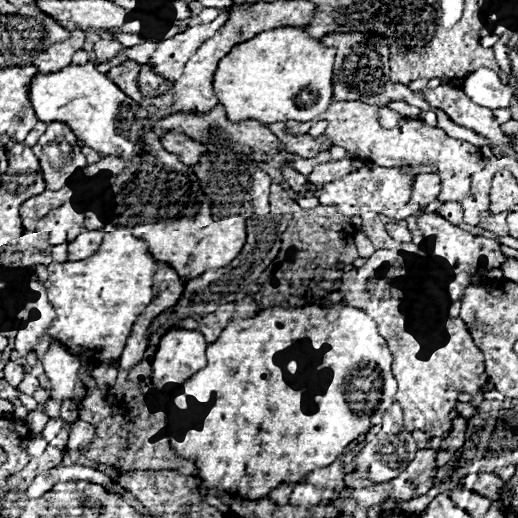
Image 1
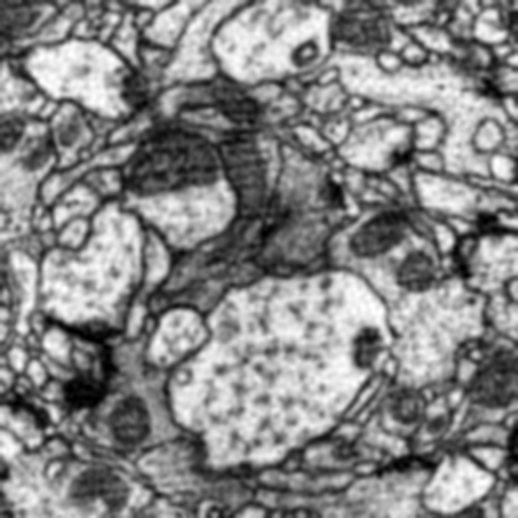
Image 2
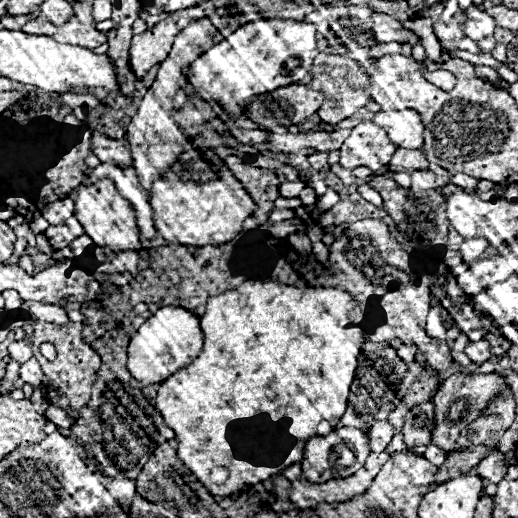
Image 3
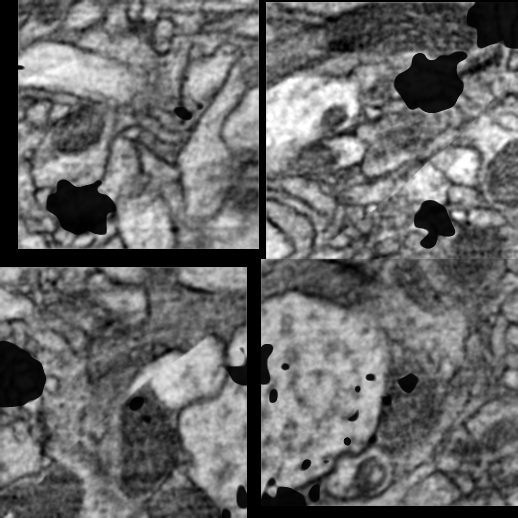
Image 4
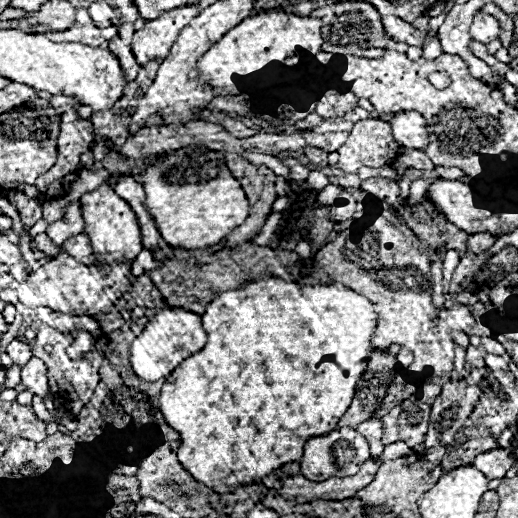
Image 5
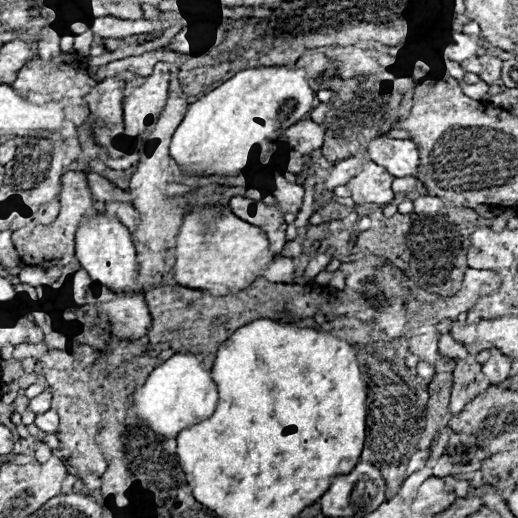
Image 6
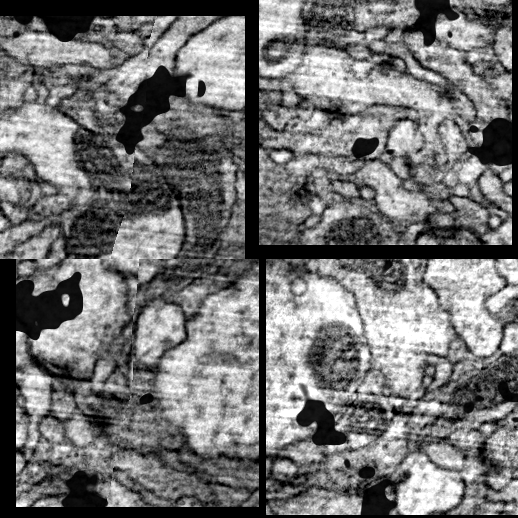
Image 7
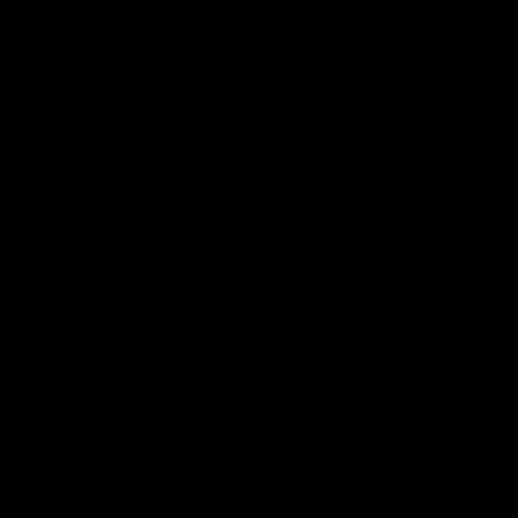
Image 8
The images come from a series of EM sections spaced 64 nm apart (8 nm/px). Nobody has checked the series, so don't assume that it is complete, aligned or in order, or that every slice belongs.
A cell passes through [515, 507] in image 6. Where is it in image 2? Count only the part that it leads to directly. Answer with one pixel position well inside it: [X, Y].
[493, 457]

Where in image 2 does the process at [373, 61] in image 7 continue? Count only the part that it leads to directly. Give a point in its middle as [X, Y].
[387, 61]

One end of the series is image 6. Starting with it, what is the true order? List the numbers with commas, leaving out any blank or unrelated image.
6, 4, 3, 5, 2, 1, 7

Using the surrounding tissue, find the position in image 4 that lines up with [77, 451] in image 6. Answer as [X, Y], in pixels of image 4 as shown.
[56, 434]

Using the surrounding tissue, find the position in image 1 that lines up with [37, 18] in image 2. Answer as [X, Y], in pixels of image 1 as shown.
[36, 40]

